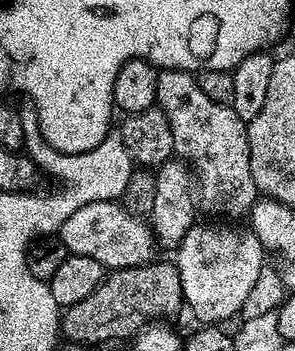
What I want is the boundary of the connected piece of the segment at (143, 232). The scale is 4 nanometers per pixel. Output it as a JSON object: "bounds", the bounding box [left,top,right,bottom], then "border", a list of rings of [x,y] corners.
{"bounds":[59,200,159,270],"border":[[[96,200],[79,206],[59,233],[63,246],[74,256],[95,258],[107,270],[138,268],[140,264],[152,264],[159,245],[153,229],[144,219],[132,216],[124,204],[116,200]]]}

